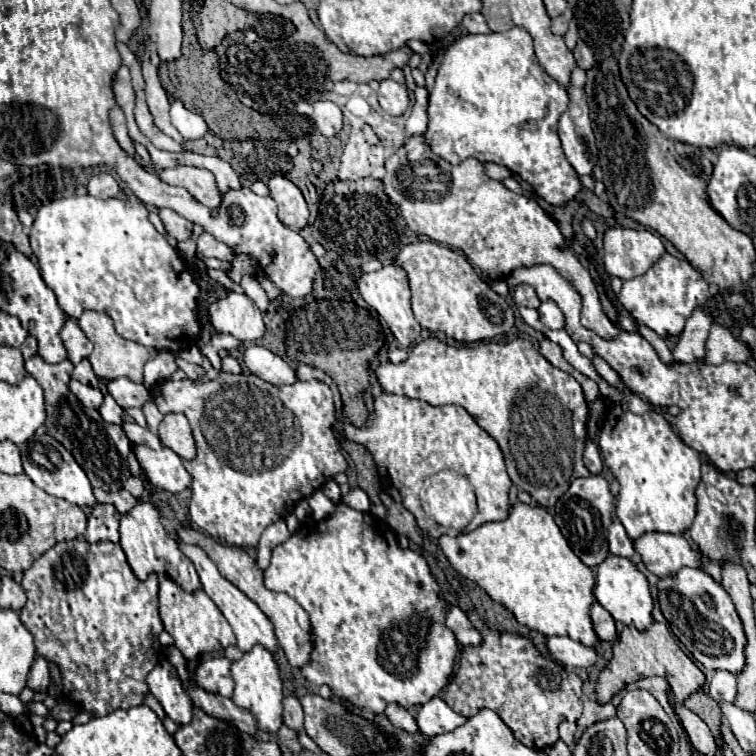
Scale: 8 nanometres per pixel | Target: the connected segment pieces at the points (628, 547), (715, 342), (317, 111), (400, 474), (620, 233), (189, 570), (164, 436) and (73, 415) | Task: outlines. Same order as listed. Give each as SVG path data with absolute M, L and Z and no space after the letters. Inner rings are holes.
M614 521L610 527L610 535L608 535L608 545L610 545L610 553L618 555L618 557L626 557L632 559L636 555L634 551L634 543L628 537L626 529L622 527L620 521Z
M714 323L710 329L710 335L706 339L706 361L712 365L722 365L724 361L736 361L744 363L748 357L752 357L750 347L736 339L732 331L724 325Z
M316 101L312 119L318 131L326 137L338 135L338 131L342 129L342 111L332 101Z
M382 393L374 399L374 417L370 427L354 427L343 415L343 410L336 411L336 417L346 425L346 437L364 445L378 467L384 467L392 487L402 495L402 505L406 499L406 509L416 517L418 527L430 538L437 539L441 535L455 537L462 531L452 527L436 527L430 517L430 507L424 501L424 481L442 469L452 469L462 473L466 481L472 485L472 491L478 497L478 513L472 523L468 523L465 532L480 527L486 521L502 521L508 517L508 489L512 481L506 473L504 457L498 443L466 413L466 409L458 405L442 405L432 407L424 401ZM434 525L434 527L432 527ZM434 529L434 531L432 531Z
M610 227L604 233L604 269L624 281L646 273L664 251L660 237L646 229Z
M138 503L130 513L120 519L120 545L128 557L128 563L134 575L144 581L150 573L164 573L172 581L176 581L186 593L196 593L202 585L192 561L178 549L178 543L168 537L164 525L160 523L160 515L152 503Z
M180 413L166 415L158 427L158 435L160 435L162 445L172 449L182 459L190 461L196 457L192 431L190 431L190 425L184 415L180 415Z
M34 355L32 359L26 361L26 371L42 385L46 395L48 433L54 439L58 439L62 445L66 445L66 449L70 449L78 465L82 465L84 473L90 477L92 487L98 487L108 493L118 493L120 489L124 489L126 479L130 477L130 469L128 469L128 453L132 449L130 439L126 437L120 425L106 423L96 411L84 409L82 403L70 393L68 381L70 381L72 369L74 365L68 359L62 363L50 365L50 363L44 363L42 357Z

